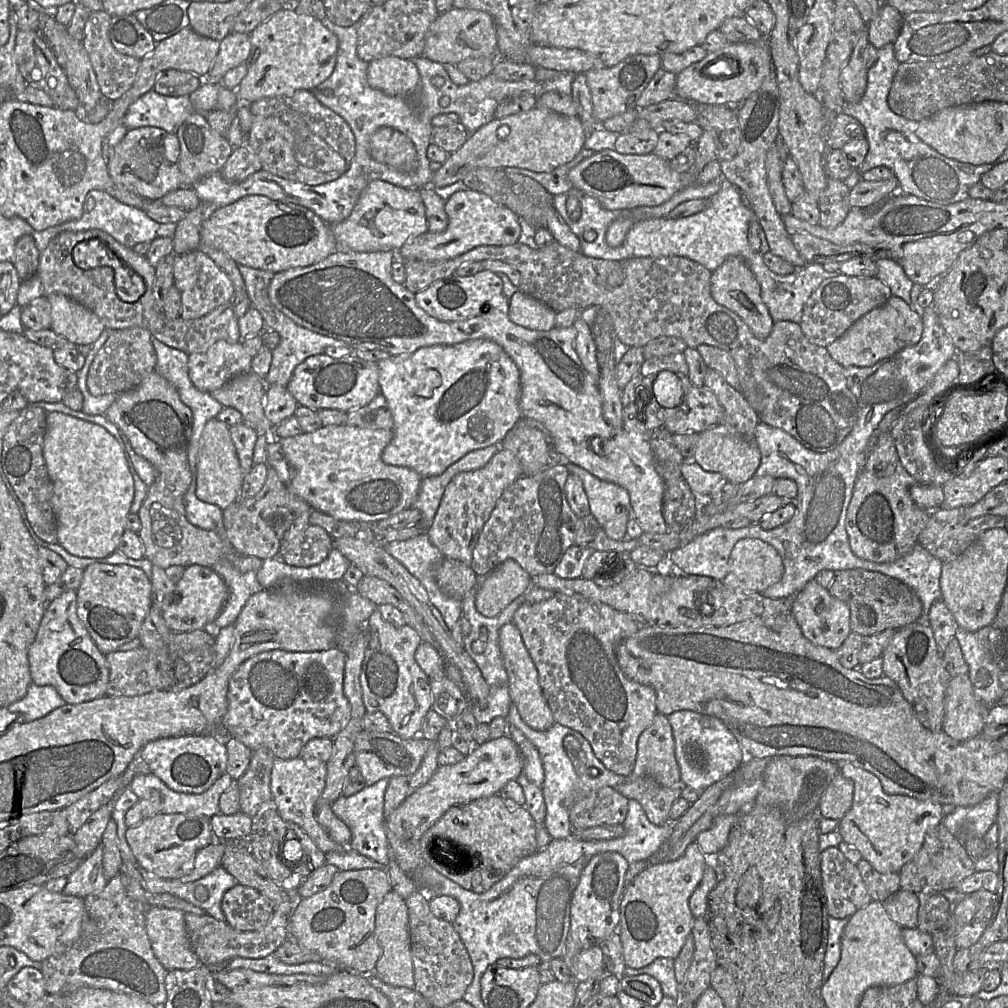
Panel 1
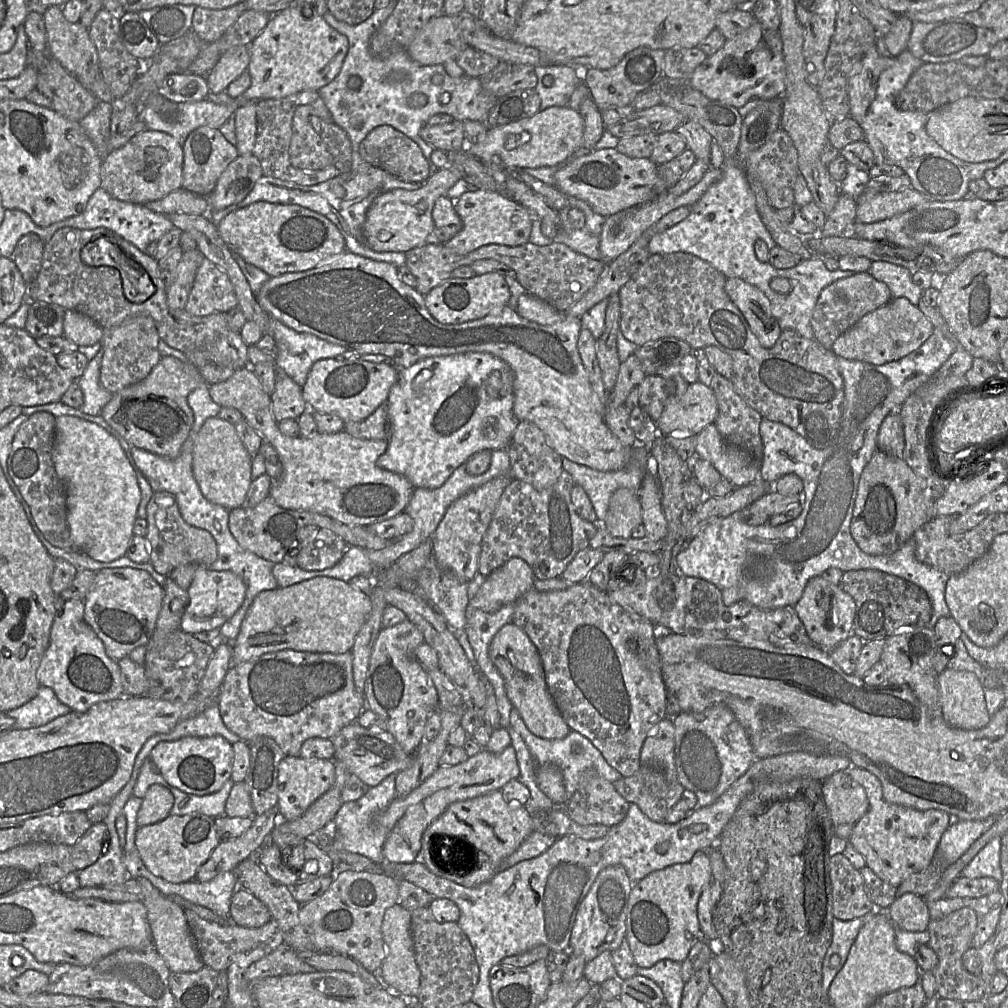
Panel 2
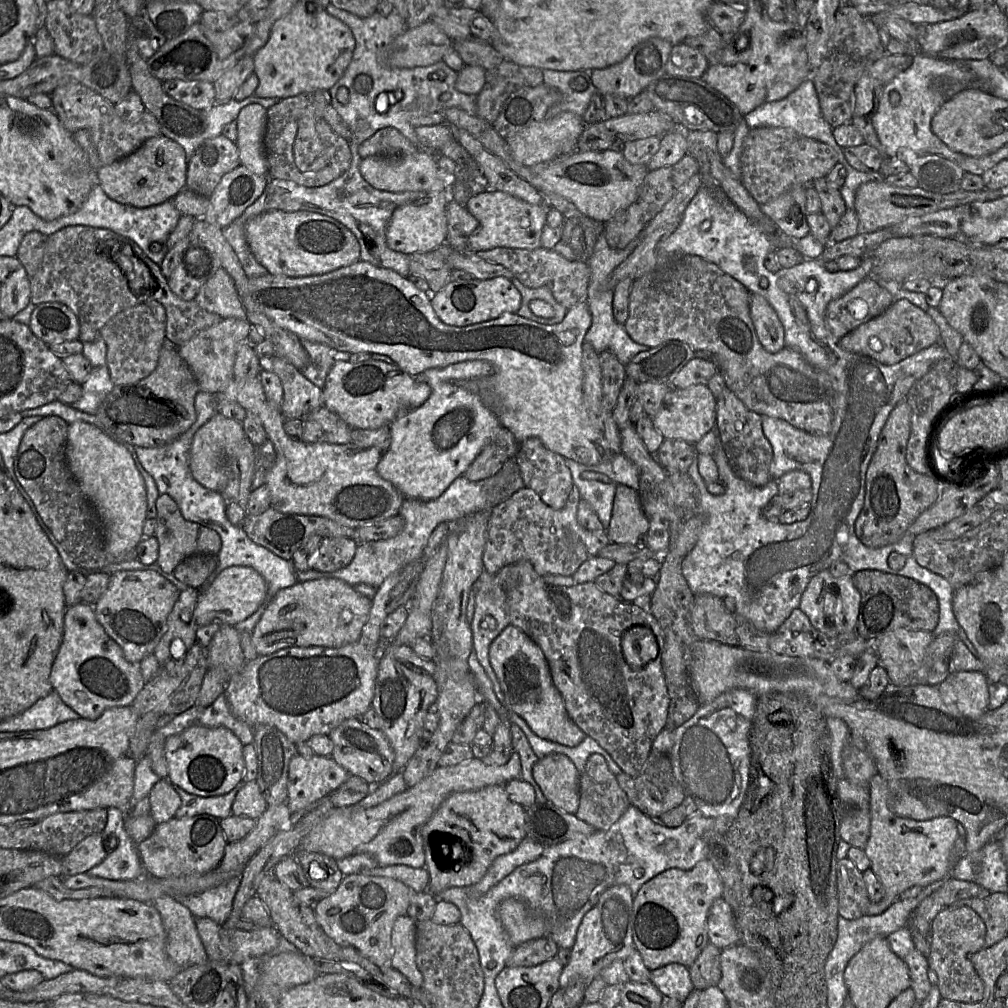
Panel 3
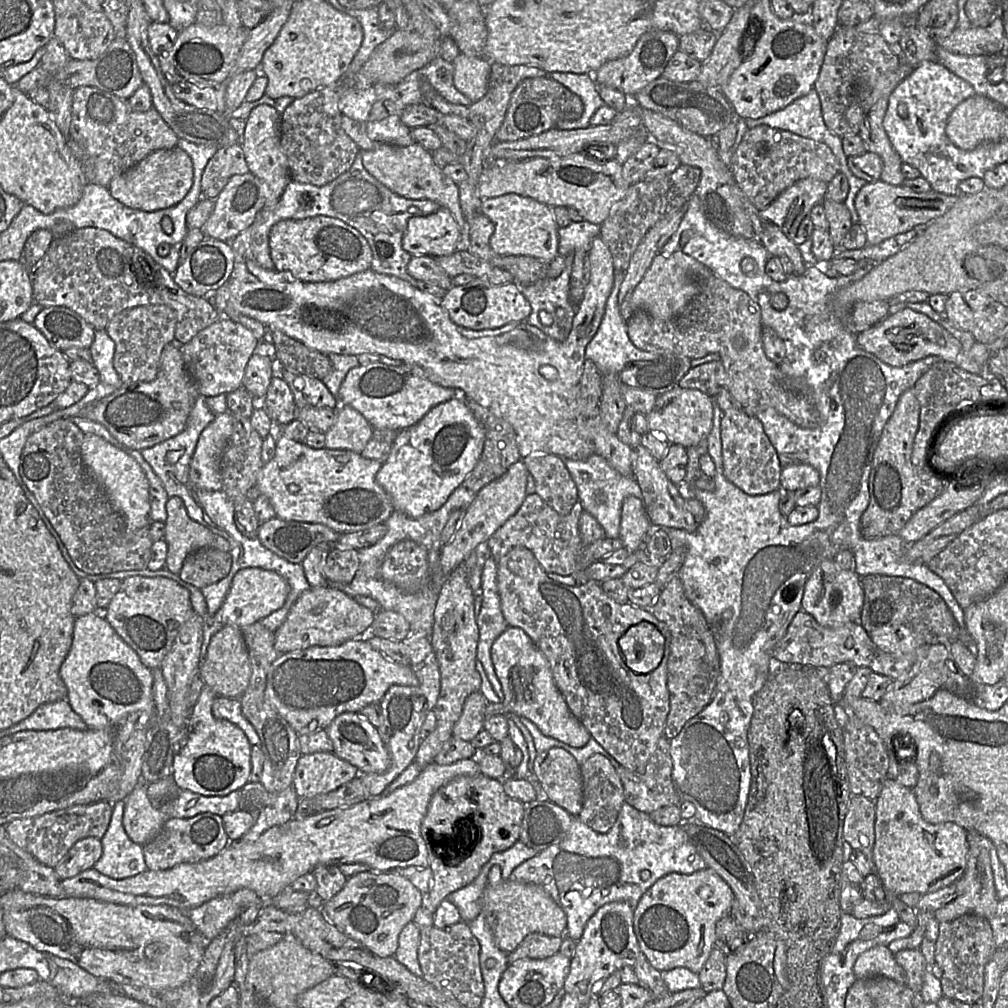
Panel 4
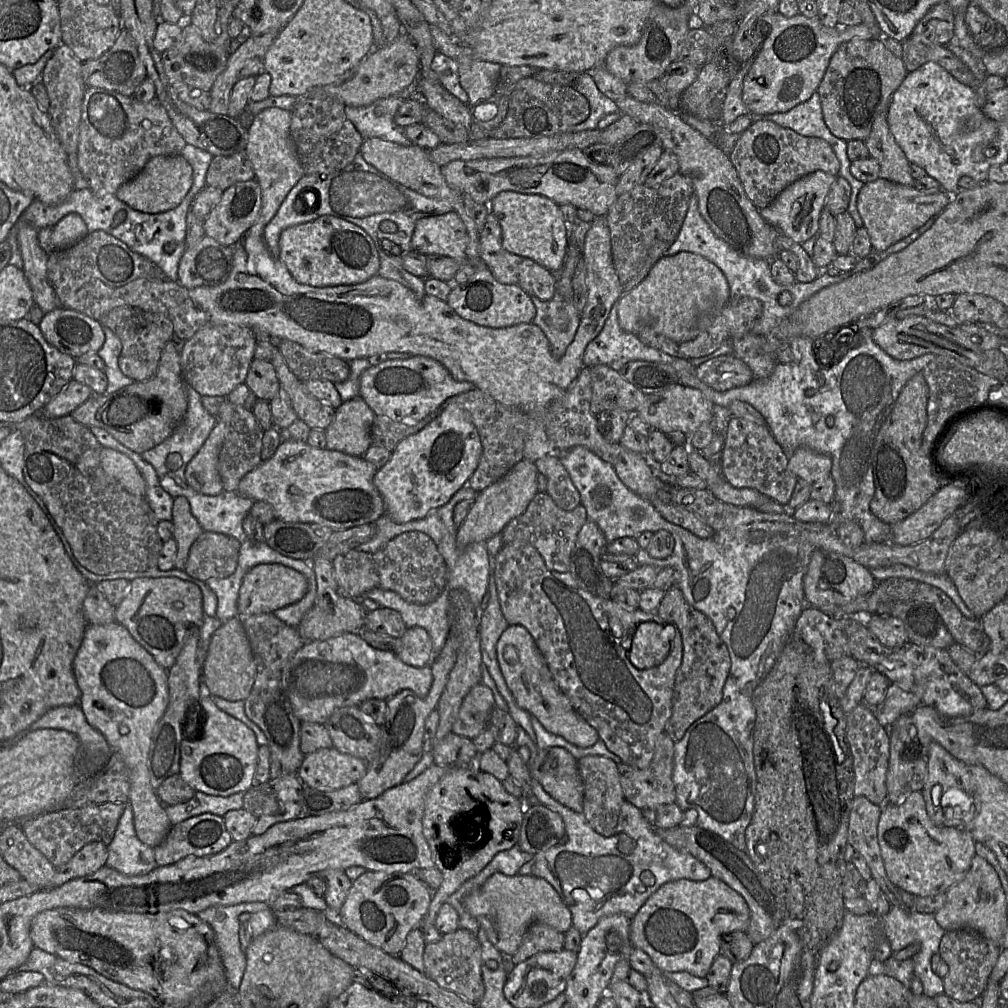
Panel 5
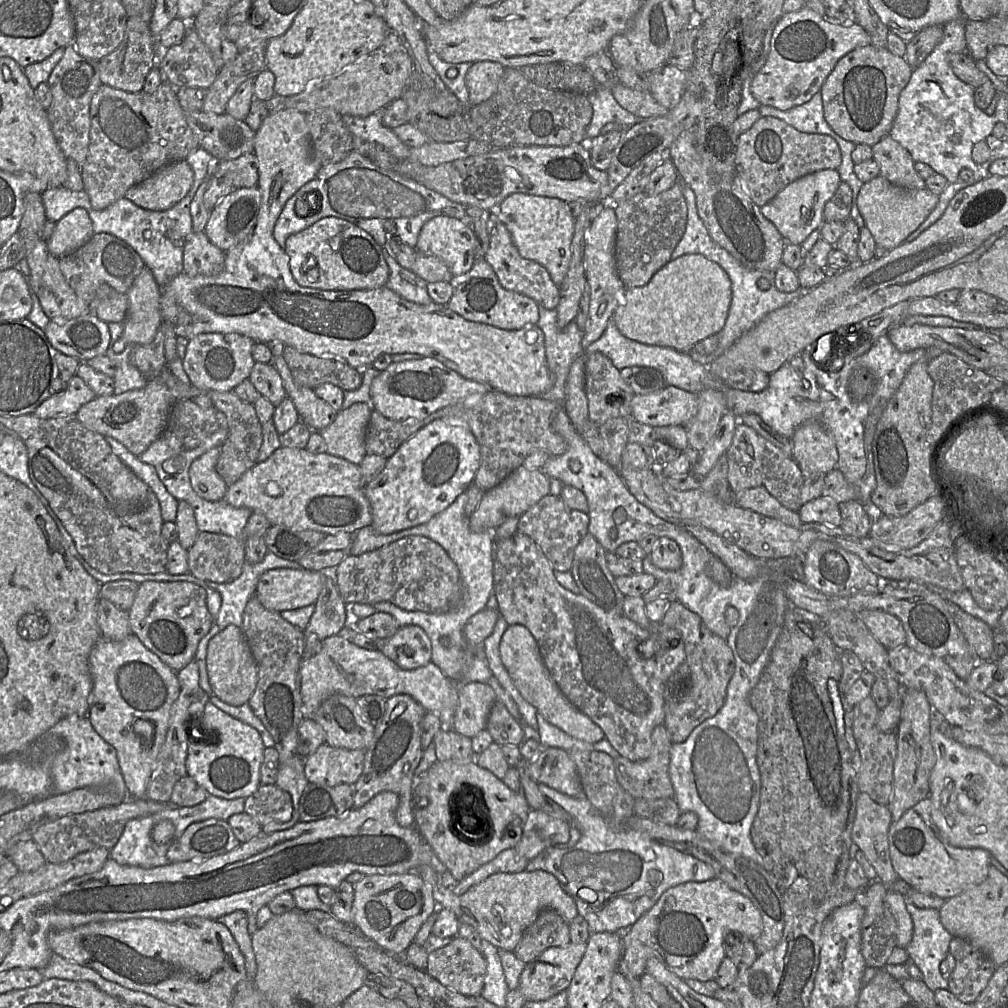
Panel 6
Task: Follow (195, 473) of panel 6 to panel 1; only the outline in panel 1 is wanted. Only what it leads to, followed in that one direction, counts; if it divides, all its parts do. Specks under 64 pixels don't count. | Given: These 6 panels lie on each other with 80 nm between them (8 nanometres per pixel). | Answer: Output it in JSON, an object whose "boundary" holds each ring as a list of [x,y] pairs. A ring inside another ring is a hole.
{"boundary":[[[217,417],[208,420],[203,428],[197,461],[196,495],[200,500],[215,504],[223,510],[236,502],[241,493],[242,473],[229,426]]]}

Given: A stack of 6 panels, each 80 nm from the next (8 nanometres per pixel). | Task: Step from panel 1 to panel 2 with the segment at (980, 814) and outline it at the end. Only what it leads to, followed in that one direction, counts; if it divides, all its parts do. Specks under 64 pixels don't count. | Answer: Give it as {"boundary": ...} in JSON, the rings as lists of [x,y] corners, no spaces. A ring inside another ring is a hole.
{"boundary":[[[949,815],[950,826],[943,833],[939,842],[934,860],[940,862],[940,869],[943,871],[954,864],[962,855],[964,855],[972,844],[995,823],[996,817],[990,817],[986,820],[959,820],[958,817]]]}

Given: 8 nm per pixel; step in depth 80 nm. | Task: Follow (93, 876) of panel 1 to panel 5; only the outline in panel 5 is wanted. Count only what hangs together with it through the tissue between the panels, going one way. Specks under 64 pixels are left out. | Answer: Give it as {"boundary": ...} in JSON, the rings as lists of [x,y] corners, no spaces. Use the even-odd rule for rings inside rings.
{"boundary":[[[128,803],[119,819],[113,840],[107,848],[106,866],[123,875],[144,875],[158,867],[154,848],[142,843],[136,835],[133,813]]]}

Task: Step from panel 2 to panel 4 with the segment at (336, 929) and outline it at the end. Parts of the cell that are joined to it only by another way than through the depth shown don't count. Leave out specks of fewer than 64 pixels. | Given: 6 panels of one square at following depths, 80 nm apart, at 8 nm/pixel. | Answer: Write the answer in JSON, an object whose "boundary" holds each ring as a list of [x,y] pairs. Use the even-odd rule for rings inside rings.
{"boundary":[[[363,872],[351,877],[342,890],[320,908],[325,918],[348,937],[360,942],[380,957],[394,956],[398,948],[399,934],[406,924],[413,921],[421,907],[423,894],[408,879],[397,873]]]}

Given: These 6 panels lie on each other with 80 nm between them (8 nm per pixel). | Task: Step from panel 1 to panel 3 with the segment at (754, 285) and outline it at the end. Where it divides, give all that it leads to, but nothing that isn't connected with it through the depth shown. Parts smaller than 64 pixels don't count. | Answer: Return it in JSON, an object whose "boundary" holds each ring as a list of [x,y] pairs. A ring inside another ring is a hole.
{"boundary":[[[751,294],[750,315],[758,339],[766,351],[777,353],[786,347],[784,327],[767,299]]]}

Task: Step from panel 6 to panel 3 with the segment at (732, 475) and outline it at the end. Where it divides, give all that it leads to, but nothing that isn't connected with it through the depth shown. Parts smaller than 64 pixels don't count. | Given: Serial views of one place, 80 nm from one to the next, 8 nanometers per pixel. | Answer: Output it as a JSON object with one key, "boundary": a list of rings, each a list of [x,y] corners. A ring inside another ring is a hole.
{"boundary":[[[727,387],[717,399],[715,428],[728,462],[738,477],[758,487],[772,480],[770,465],[773,459],[773,448],[763,432],[762,417],[749,410]]]}

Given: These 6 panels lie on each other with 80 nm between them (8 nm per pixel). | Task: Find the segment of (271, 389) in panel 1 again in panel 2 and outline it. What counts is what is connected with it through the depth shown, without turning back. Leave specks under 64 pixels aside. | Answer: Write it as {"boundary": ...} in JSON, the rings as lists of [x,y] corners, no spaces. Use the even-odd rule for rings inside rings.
{"boundary":[[[276,368],[275,374],[275,389],[270,395],[273,415],[277,422],[287,418],[297,419],[309,409],[302,386],[281,369]]]}

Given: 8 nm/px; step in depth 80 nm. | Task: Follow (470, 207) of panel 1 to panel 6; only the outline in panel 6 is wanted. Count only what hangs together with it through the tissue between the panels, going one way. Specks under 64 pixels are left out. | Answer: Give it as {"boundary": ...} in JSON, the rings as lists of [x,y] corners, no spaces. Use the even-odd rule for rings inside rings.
{"boundary":[[[514,193],[506,197],[496,211],[519,254],[546,268],[552,281],[559,287],[569,268],[575,229],[575,219],[571,215],[568,203],[557,198]]]}

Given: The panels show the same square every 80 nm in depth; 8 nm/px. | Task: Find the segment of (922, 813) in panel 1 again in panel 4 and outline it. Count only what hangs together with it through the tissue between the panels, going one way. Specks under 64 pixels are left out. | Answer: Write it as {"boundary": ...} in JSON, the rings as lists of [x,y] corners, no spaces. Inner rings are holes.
{"boundary":[[[886,778],[875,800],[875,842],[873,871],[878,875],[885,891],[883,902],[863,898],[853,908],[856,918],[881,915],[891,906],[891,900],[904,893],[921,895],[935,892],[954,884],[965,872],[969,843],[967,831],[954,822],[931,824],[921,815],[912,789]]]}

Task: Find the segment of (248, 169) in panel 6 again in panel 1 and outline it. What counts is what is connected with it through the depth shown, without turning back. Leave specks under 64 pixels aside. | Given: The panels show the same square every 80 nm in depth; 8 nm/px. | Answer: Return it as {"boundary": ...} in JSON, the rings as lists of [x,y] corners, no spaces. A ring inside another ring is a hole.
{"boundary":[[[193,112],[178,127],[175,135],[180,144],[178,165],[181,173],[182,186],[193,187],[204,177],[220,173],[227,159],[234,150],[228,140],[213,130],[206,121],[205,114]]]}

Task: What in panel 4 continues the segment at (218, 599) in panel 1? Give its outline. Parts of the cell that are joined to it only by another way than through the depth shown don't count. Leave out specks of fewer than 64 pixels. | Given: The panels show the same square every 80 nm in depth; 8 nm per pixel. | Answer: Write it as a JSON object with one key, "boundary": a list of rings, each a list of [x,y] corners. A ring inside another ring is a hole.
{"boundary":[[[242,568],[234,575],[221,607],[212,617],[223,624],[233,624],[240,628],[253,624],[280,609],[285,604],[289,591],[286,579],[273,570]]]}

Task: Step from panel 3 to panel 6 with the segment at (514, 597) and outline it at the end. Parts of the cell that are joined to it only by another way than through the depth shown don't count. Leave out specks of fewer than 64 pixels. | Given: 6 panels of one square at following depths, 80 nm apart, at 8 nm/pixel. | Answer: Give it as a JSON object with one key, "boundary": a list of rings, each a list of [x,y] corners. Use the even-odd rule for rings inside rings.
{"boundary":[[[519,532],[495,541],[493,581],[492,594],[497,598],[499,614],[509,625],[520,624],[530,630],[551,678],[569,701],[603,730],[605,738],[621,756],[631,761],[648,758],[652,750],[652,732],[656,726],[664,724],[667,681],[685,659],[680,632],[661,622],[650,621],[649,628],[642,628],[625,615],[609,614],[581,593],[567,590],[556,580],[554,569],[540,547],[529,536]],[[651,634],[669,641],[671,646],[660,649],[652,658],[644,659],[637,648]]]}

